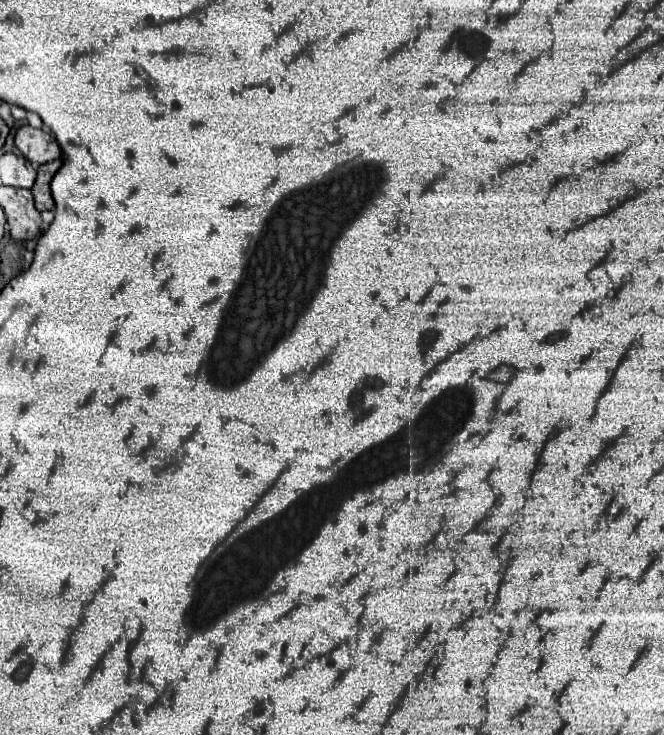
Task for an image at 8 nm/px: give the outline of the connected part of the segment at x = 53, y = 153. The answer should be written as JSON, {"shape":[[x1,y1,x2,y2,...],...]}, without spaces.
{"shape":[[20,126,16,132,16,148,20,154,34,164,46,164,56,158,60,158,60,146,58,142,44,130,36,130,32,126]]}

